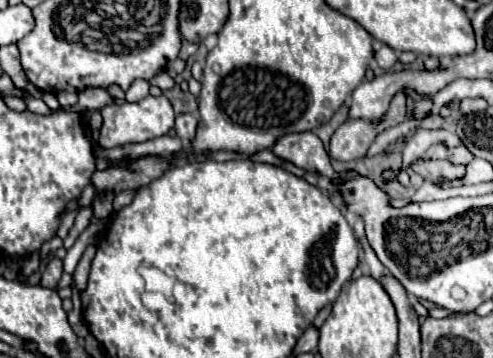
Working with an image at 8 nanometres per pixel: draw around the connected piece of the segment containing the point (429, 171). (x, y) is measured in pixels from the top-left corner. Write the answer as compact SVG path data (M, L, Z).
M423 157L411 163L411 169L431 183L439 183L439 179L457 179L465 173L463 165L451 165L449 161L435 161Z

